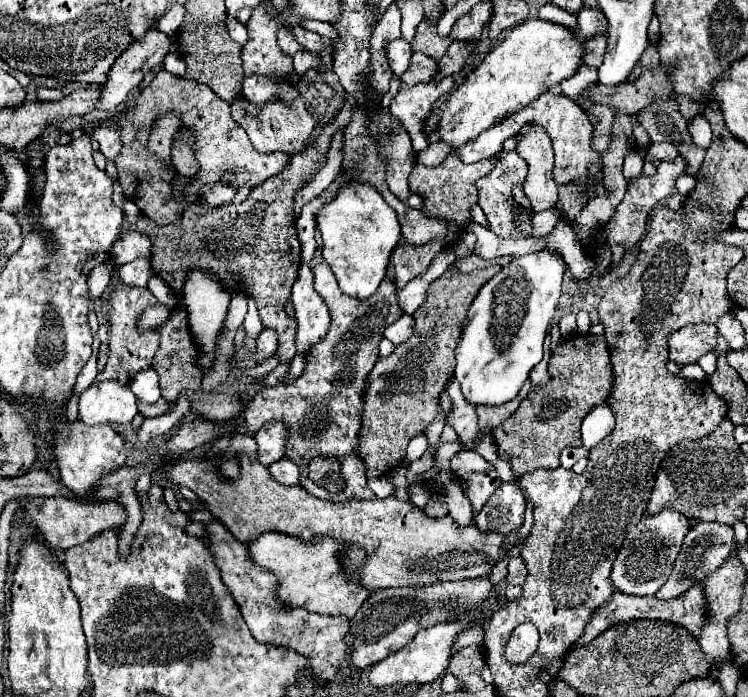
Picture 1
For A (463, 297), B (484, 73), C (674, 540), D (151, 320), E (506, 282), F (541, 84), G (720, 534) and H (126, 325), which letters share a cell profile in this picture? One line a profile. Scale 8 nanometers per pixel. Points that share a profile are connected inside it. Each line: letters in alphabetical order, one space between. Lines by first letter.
A
B F
C
D
E
G
H

